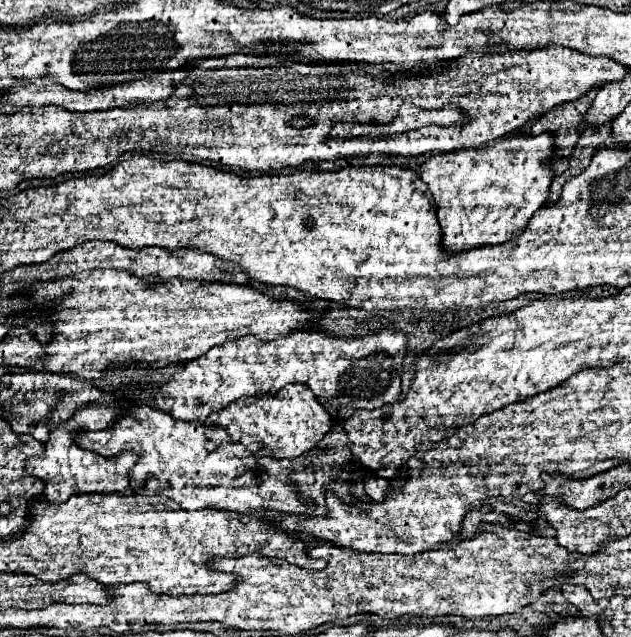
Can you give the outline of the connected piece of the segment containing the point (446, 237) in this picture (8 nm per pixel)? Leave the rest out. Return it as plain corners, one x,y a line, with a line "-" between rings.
544,132
531,142
513,144
509,139
490,142
478,148
434,154
422,166
422,180
430,184
430,192
438,206
438,222
442,226
442,244
448,250
468,250
474,246
500,244
526,228
532,214
544,206
550,184
555,135

